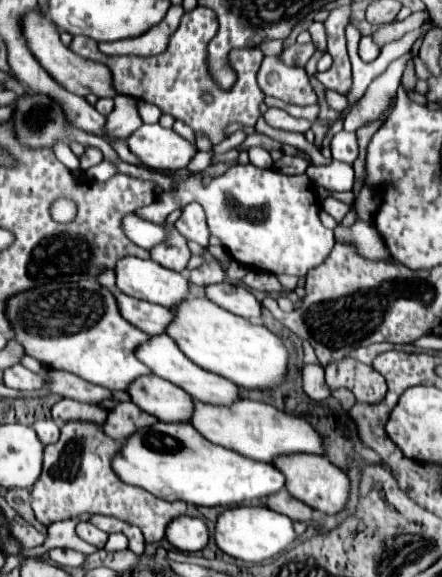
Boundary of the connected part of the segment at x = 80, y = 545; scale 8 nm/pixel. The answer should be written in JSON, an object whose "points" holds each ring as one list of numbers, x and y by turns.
{"points":[[63,520,63,522,51,524,45,544,39,546,39,548,33,548,29,552,31,554,35,552,33,556,41,556,41,554,47,554,51,548,73,548,73,550,79,550,85,555,93,554,93,552,99,550,97,546,91,546,91,544,79,540,79,536,73,530,73,520]]}

